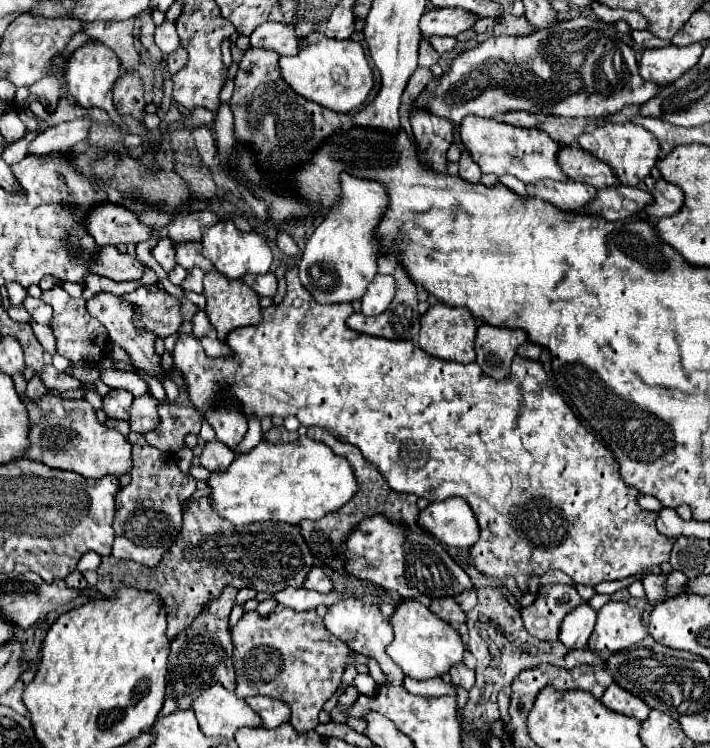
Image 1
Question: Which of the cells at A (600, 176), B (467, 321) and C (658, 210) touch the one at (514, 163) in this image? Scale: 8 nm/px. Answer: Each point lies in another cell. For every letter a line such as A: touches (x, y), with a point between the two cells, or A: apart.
A: touches (560, 164)
B: apart
C: apart

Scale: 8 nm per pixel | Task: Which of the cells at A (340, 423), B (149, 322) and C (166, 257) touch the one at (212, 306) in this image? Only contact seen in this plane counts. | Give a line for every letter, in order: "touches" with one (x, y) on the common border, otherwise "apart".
A: touches (245, 325)
B: apart
C: apart

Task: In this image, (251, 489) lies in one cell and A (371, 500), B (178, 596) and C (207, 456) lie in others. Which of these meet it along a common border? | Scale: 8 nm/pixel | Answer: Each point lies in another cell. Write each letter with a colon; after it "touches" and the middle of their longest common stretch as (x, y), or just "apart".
A: touches (354, 477)
B: touches (249, 523)
C: touches (223, 469)

